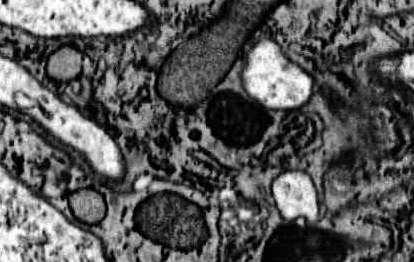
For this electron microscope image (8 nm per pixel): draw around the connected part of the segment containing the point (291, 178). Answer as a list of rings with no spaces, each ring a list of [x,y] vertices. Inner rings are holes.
[[[284,171],[272,183],[272,195],[286,221],[304,217],[308,223],[318,219],[318,195],[306,171]]]

